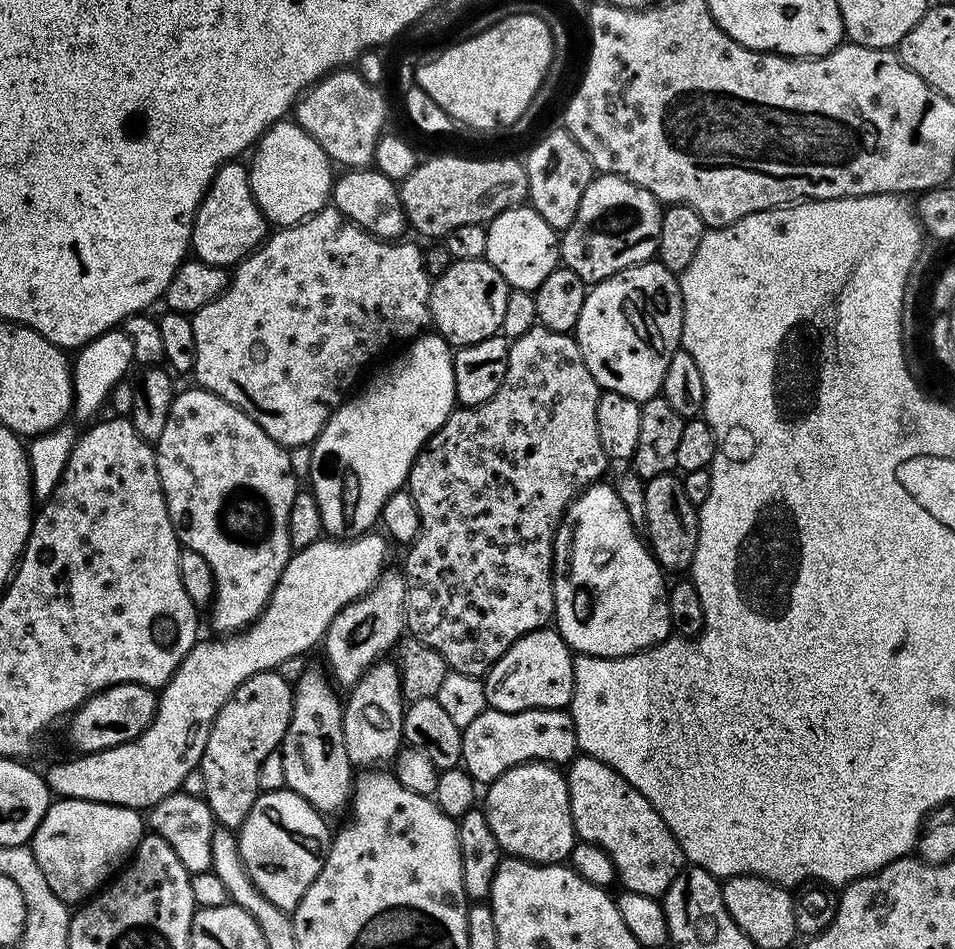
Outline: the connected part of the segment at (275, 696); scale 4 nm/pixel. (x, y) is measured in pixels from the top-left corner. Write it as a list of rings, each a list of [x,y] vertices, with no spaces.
[[[279,671],[259,672],[246,678],[246,682],[242,682],[242,686],[238,686],[234,694],[230,694],[222,710],[218,710],[210,726],[210,738],[206,742],[206,750],[200,759],[199,768],[202,770],[203,777],[206,778],[203,799],[208,801],[212,816],[219,827],[238,830],[246,814],[250,814],[254,802],[259,798],[262,762],[266,762],[269,754],[277,751],[284,743],[284,735],[292,717],[293,695],[293,685],[286,678],[282,678]]]

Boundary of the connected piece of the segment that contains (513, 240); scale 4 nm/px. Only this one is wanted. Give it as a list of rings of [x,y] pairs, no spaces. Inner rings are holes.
[[[531,206],[506,210],[488,221],[486,227],[488,233],[484,259],[490,262],[490,266],[494,266],[494,270],[498,270],[498,274],[502,274],[502,278],[506,278],[509,289],[535,293],[536,288],[546,282],[546,274],[550,274],[561,263],[557,229],[550,227],[546,218],[542,218],[542,214],[538,214]]]

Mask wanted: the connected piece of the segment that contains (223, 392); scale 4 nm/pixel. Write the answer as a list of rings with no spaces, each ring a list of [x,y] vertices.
[[[334,206],[321,208],[300,224],[289,224],[273,231],[256,251],[235,265],[228,289],[214,302],[202,306],[202,310],[191,313],[194,326],[192,372],[194,377],[196,376],[195,383],[208,392],[218,394],[218,398],[241,408],[247,416],[254,418],[254,422],[258,422],[258,426],[262,426],[262,430],[266,430],[266,434],[270,434],[270,438],[274,438],[274,442],[283,444],[285,448],[295,450],[299,444],[311,445],[316,435],[326,426],[332,413],[349,399],[350,393],[357,387],[356,379],[363,374],[364,367],[371,362],[372,356],[382,355],[387,348],[392,348],[395,344],[403,345],[415,340],[429,327],[428,295],[432,285],[428,268],[424,265],[424,256],[418,245],[400,243],[404,242],[381,240],[379,236],[372,236],[352,220],[345,220],[344,215]]]

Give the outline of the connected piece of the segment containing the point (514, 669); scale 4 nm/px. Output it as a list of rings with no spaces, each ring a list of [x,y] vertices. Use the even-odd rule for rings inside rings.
[[[555,627],[539,628],[526,634],[498,658],[496,665],[483,677],[487,707],[503,712],[521,712],[531,708],[563,708],[572,703],[574,653]]]

